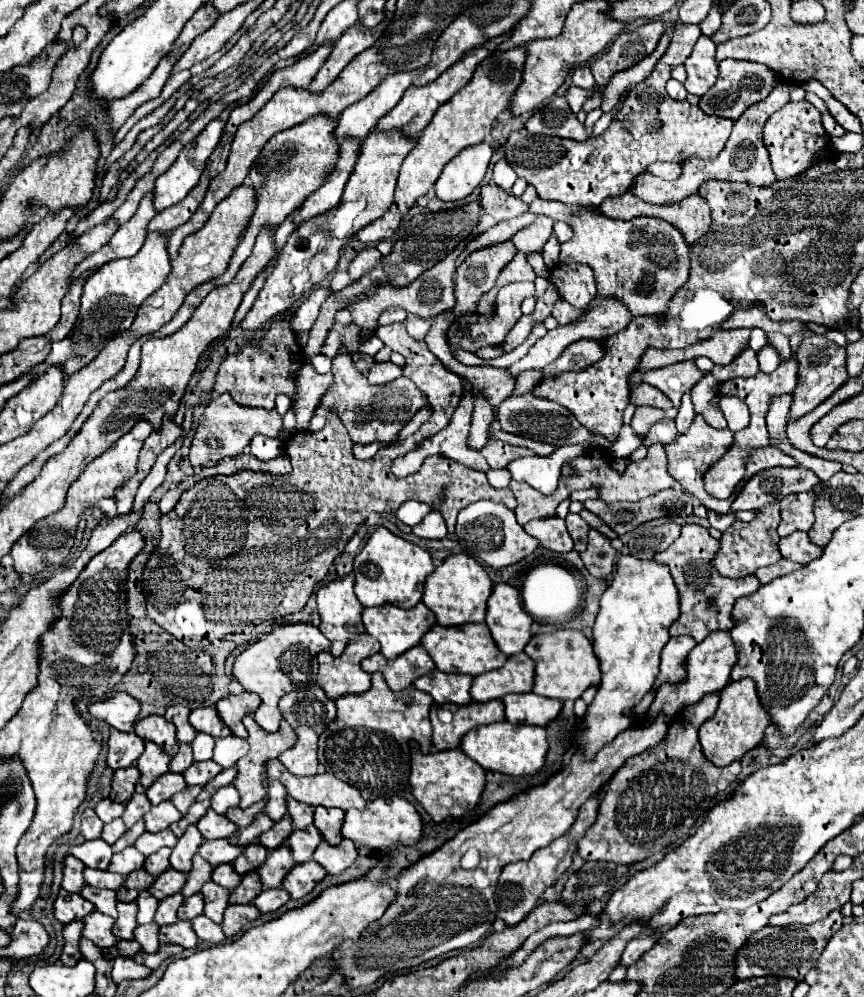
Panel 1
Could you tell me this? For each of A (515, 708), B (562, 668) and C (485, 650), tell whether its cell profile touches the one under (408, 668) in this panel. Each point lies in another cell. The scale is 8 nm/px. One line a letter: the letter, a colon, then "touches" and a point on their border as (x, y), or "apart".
A: apart
B: apart
C: touches (428, 654)

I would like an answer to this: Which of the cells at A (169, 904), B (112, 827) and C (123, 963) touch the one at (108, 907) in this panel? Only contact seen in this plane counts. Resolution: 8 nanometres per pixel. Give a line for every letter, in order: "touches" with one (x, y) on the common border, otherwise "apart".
A: apart
B: apart
C: apart

